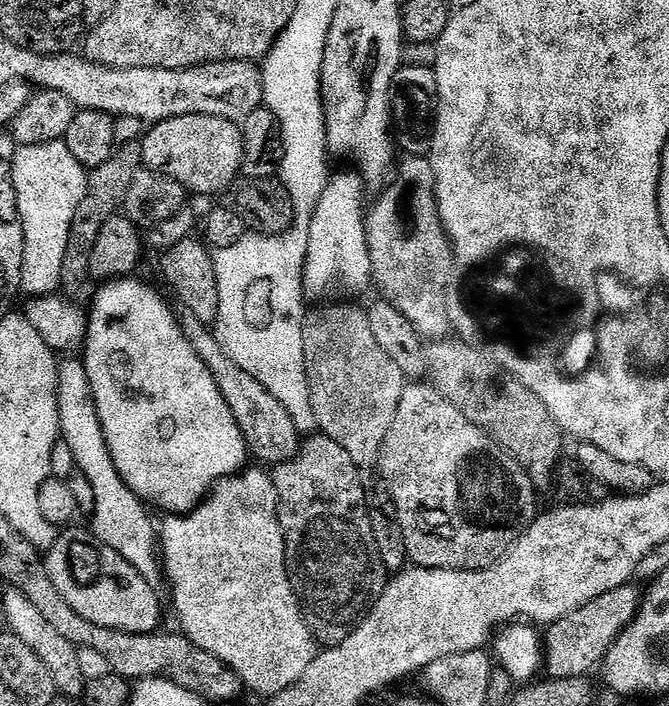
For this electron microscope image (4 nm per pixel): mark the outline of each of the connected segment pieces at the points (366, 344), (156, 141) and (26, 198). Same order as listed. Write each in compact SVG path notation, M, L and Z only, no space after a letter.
M331 302L313 307L302 325L302 346L317 429L334 438L357 466L372 466L379 461L390 422L398 414L406 377L390 362L390 354L378 346L367 311L355 306L352 302Z
M186 114L182 118L153 124L142 137L143 167L176 179L189 193L212 196L231 189L242 172L244 134L234 120L214 118L206 114Z
M55 140L42 146L17 147L16 157L10 160L16 205L20 211L20 221L24 227L24 253L22 254L22 288L33 297L53 295L60 288L62 258L66 258L66 242L70 242L70 226L74 222L74 214L88 193L88 172L70 154L63 140Z

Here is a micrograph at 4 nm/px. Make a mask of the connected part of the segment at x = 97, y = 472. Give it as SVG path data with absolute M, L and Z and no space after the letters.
M80 358L65 360L68 361L59 365L60 395L64 397L60 401L60 434L74 453L79 475L84 476L94 490L96 510L91 517L93 520L90 531L96 535L98 542L110 546L110 550L118 550L118 554L126 558L126 562L130 562L130 566L134 566L134 570L138 570L138 574L142 574L148 584L159 585L159 580L162 580L162 556L158 551L158 528L154 520L152 524L153 513L149 505L136 496L134 490L130 490L130 486L126 486L126 482L118 474L114 458L110 458L110 450L104 441L96 403L91 398L84 398L77 404L68 400L68 396L76 392L76 372L77 376L83 373L84 361Z

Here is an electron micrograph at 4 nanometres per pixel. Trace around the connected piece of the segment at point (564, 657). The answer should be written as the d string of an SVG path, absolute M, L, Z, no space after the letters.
M629 582L618 586L618 590L610 590L586 602L586 606L566 614L566 618L547 625L542 636L542 664L546 672L548 668L547 675L553 680L561 680L585 678L592 674L588 672L595 668L597 671L603 665L610 646L628 629L630 622L638 614L641 599L641 585Z

